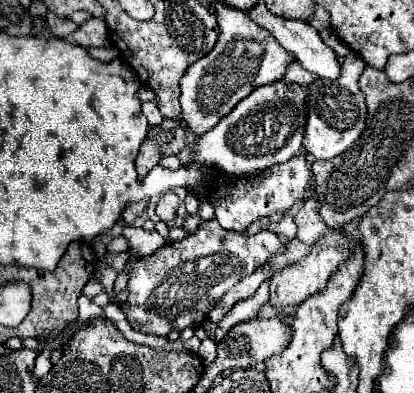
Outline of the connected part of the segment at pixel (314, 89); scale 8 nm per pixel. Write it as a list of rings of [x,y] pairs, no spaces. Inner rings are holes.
[[[348,53],[336,81],[316,79],[306,87],[306,127],[302,147],[314,159],[332,159],[344,153],[360,137],[366,123],[366,103],[358,79],[364,73],[364,67],[366,63],[360,59],[360,55]]]

